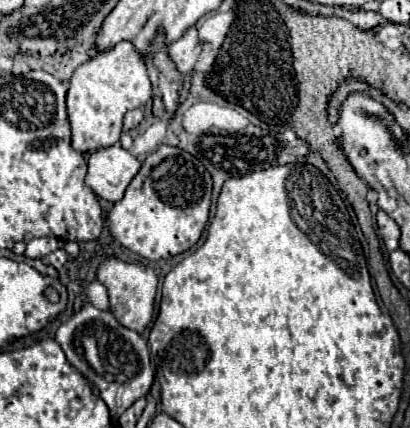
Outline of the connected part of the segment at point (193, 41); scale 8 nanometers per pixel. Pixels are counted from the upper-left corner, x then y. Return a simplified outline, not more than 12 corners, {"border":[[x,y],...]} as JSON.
{"border":[[189,28],[169,48],[169,58],[181,74],[195,68],[201,46]]}

